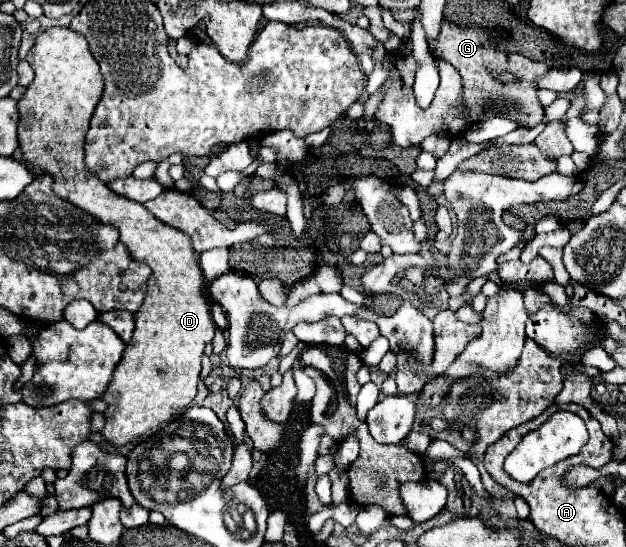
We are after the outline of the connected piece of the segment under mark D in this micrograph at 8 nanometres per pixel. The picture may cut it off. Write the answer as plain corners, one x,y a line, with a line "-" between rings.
53,26
39,34
35,46
27,56
27,62
35,70
35,80
29,84
27,94
19,100
19,112
23,114
19,122
19,146
23,150
23,160
55,176
53,190
57,196
71,200
75,206
87,210
103,224
113,224
119,230
121,242
125,242
131,256
139,262
145,262
153,270
151,278
147,280
145,302
141,310
135,314
133,342
127,344
123,358
113,372
113,382
103,396
109,408
105,410
107,422
101,434
107,442
121,448
131,440
143,436
145,432
165,426
171,420
171,416
175,414
181,416
185,412
181,408
187,408
193,402
197,394
203,350
213,340
213,334
217,330
207,302
207,290
205,290
207,284
205,284
199,260
195,258
195,250
191,248
191,238
185,232
169,228
169,224
163,224
161,220
151,216
151,212
147,214
147,208
143,204
111,192
109,186
105,186
93,172
87,172
89,168
85,166
85,150
83,150
85,134
89,130
89,120
95,112
95,106
103,94
103,76
99,72
97,60
89,52
87,40
79,32
73,32
71,28

